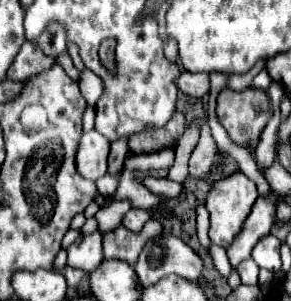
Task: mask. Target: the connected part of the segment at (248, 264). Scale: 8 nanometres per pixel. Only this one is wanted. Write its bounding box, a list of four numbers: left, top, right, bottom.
[237,258,260,284]

